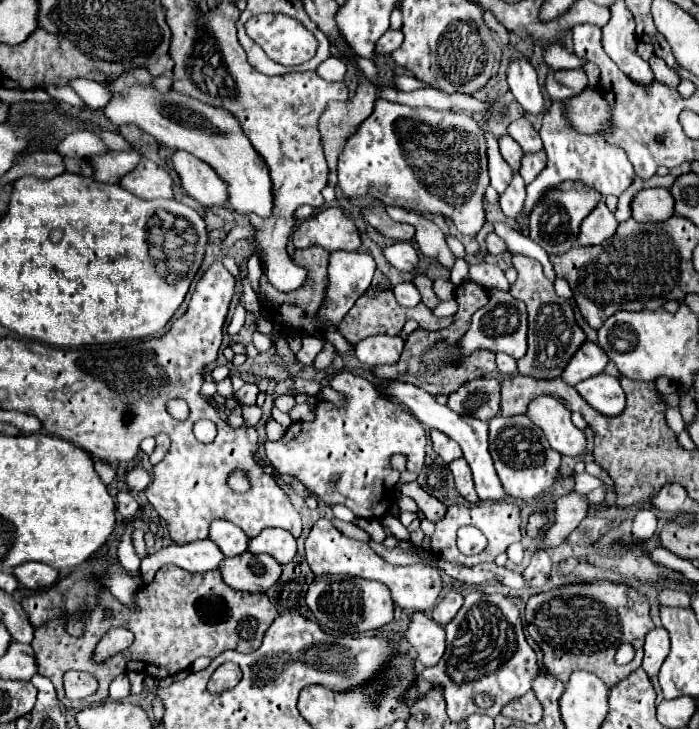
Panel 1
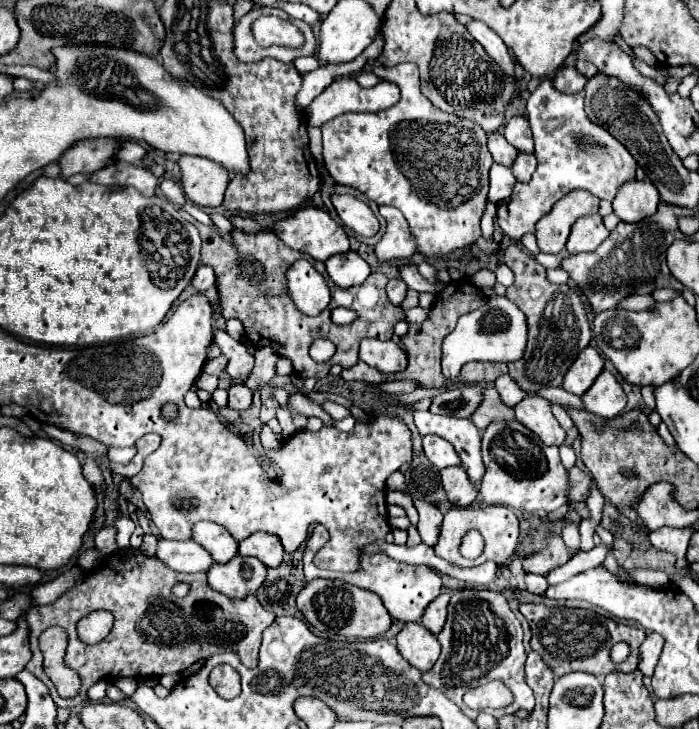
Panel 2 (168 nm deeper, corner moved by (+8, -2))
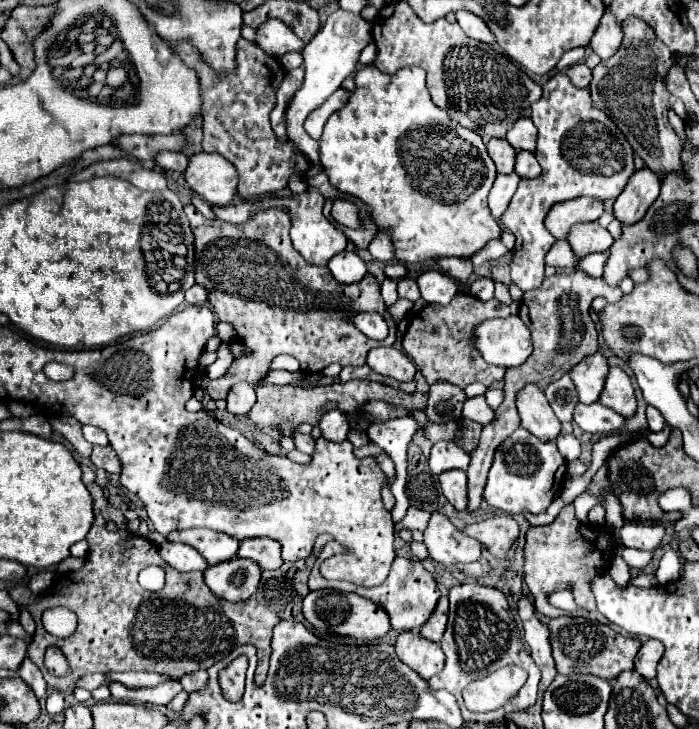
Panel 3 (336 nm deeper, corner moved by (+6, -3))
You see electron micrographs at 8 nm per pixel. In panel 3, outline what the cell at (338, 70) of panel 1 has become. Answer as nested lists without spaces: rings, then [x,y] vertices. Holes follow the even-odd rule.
[[[288,52],[288,54],[280,56],[278,62],[282,64],[284,70],[294,70],[294,68],[302,66],[302,54],[300,52]]]

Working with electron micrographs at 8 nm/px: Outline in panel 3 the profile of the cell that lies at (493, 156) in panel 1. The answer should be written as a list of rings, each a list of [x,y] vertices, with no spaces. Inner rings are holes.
[[[516,172],[512,174],[498,174],[496,182],[488,194],[488,204],[490,204],[490,212],[492,216],[498,220],[502,216],[502,212],[508,208],[512,194],[518,188],[518,180],[520,176]]]

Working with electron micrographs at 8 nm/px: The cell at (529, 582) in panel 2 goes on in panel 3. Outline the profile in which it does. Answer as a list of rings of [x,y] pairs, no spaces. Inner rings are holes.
[[[554,592],[554,594],[550,594],[550,604],[554,604],[556,608],[562,608],[562,610],[568,610],[568,612],[572,612],[572,610],[580,610],[576,604],[574,604],[574,598],[572,598],[572,592]]]

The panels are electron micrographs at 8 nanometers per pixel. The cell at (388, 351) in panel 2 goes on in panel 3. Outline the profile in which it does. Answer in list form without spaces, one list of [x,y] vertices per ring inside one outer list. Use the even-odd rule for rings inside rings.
[[[372,348],[368,352],[368,366],[374,372],[390,376],[398,382],[410,382],[416,374],[414,362],[396,348]]]

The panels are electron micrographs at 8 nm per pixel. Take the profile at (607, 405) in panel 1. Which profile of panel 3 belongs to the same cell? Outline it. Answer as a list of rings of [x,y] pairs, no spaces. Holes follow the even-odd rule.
[[[618,366],[610,368],[610,374],[606,378],[606,386],[604,386],[604,392],[600,396],[600,402],[604,406],[620,412],[626,418],[632,418],[636,414],[634,388],[632,388],[628,374],[622,368],[618,368]]]

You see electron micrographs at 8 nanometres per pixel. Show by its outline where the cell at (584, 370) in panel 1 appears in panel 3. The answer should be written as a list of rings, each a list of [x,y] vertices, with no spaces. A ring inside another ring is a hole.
[[[596,352],[580,360],[570,372],[580,394],[580,402],[582,404],[598,402],[608,376],[608,360],[600,352]]]

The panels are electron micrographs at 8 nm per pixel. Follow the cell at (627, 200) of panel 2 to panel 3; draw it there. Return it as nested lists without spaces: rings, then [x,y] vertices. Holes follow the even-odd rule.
[[[640,168],[630,176],[626,188],[614,202],[614,216],[620,220],[620,224],[634,224],[642,220],[650,204],[660,194],[660,180],[650,172],[650,168]]]

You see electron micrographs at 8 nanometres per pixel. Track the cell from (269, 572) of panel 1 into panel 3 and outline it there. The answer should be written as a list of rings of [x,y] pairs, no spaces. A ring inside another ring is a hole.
[[[230,558],[204,570],[206,586],[220,598],[230,602],[248,600],[260,582],[260,566],[252,560]]]

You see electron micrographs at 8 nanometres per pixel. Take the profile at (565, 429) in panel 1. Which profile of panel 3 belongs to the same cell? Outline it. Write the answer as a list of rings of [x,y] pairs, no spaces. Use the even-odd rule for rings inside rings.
[[[526,384],[516,396],[516,408],[522,428],[540,438],[542,442],[554,440],[560,434],[560,420],[554,416],[544,392],[536,384]]]

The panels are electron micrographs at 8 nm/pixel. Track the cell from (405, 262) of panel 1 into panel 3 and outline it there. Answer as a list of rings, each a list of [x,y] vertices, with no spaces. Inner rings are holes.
[[[440,270],[422,272],[418,276],[418,286],[420,286],[422,298],[428,304],[446,306],[458,294],[458,282]]]

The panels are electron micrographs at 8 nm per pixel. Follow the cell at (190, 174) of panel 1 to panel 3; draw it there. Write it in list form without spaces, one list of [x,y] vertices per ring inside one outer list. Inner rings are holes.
[[[200,152],[190,156],[184,176],[188,186],[204,196],[212,206],[228,206],[238,194],[236,168],[220,154]]]

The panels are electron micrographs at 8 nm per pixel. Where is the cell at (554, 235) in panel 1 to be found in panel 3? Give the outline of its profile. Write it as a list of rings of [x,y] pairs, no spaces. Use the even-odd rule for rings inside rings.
[[[574,198],[568,202],[558,202],[548,212],[544,224],[556,240],[564,240],[572,226],[578,222],[596,222],[604,212],[598,198]]]

